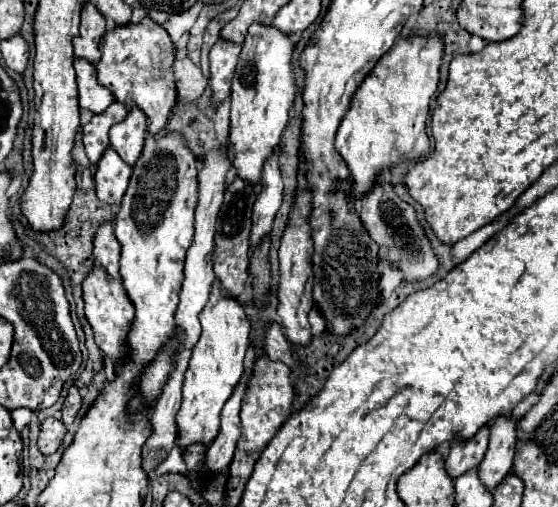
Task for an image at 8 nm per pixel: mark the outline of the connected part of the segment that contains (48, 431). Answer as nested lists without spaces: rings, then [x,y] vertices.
[[[48,418],[42,422],[42,428],[40,428],[40,436],[38,436],[38,448],[44,456],[50,456],[54,454],[60,446],[62,446],[62,440],[66,436],[66,426],[56,420],[56,418]]]

